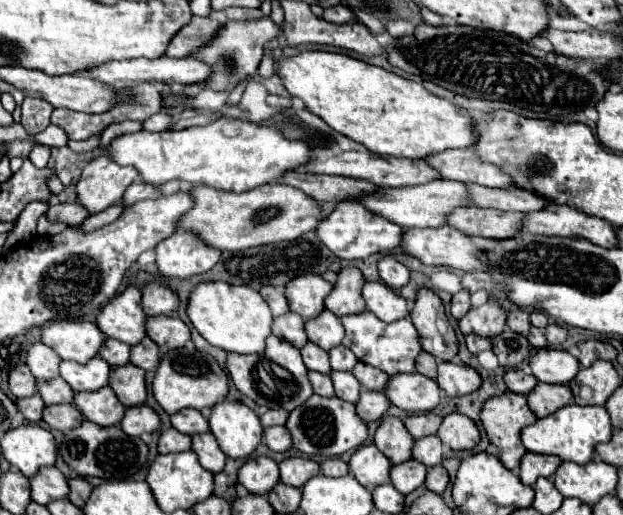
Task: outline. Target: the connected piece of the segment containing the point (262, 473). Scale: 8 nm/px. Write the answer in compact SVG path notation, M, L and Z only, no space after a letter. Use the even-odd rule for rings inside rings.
M268 456L250 458L238 468L238 482L252 494L268 494L278 480L278 464Z

